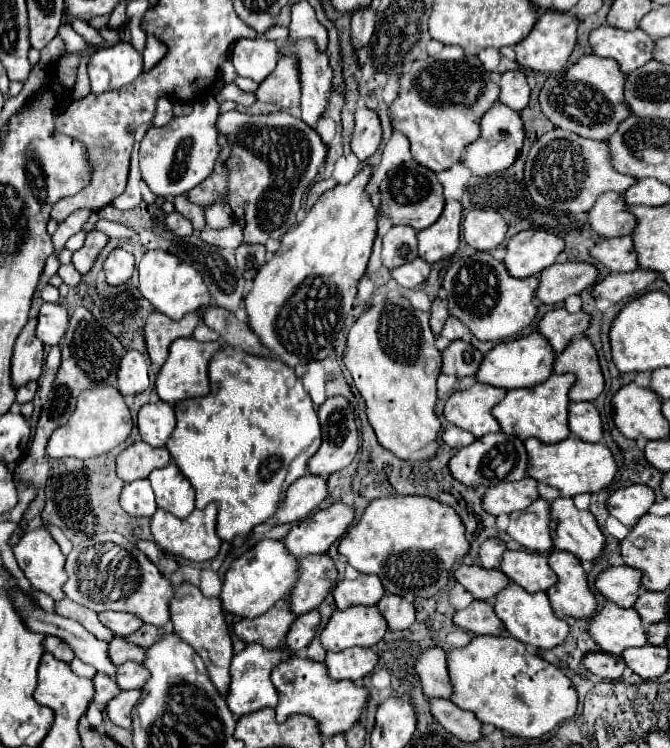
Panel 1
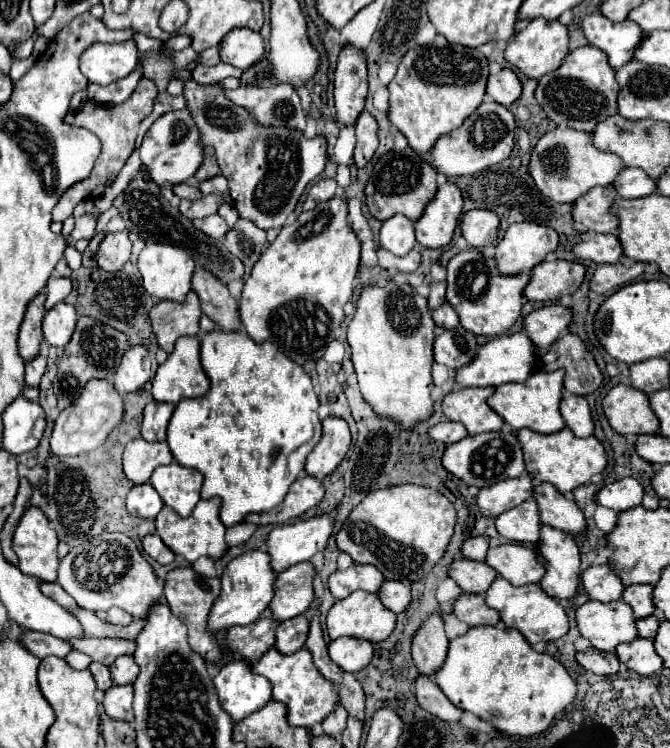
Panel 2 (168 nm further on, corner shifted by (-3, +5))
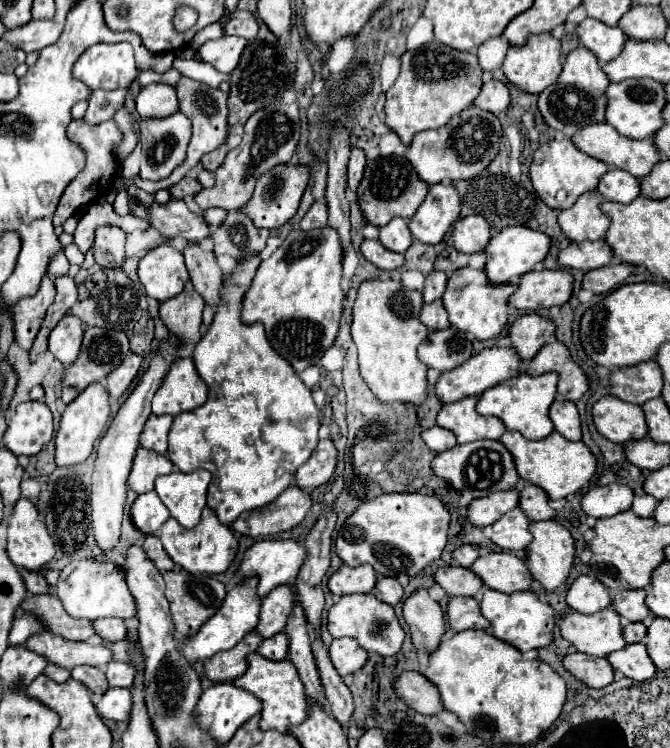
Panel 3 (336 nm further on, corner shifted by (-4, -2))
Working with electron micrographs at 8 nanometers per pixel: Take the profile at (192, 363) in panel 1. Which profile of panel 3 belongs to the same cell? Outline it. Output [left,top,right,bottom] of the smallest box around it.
[152,357,208,415]

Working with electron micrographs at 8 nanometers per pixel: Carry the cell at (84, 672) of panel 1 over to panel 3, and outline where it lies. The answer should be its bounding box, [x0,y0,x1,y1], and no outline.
[42,665,70,683]

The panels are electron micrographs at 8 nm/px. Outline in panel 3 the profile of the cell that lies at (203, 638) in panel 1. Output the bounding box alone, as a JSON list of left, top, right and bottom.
[164,569,226,641]

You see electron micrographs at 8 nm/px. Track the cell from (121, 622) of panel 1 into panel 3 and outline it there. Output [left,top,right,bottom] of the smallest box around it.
[92,619,126,643]

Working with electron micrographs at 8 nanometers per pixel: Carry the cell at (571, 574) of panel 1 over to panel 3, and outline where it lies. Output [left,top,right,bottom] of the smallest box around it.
[526,519,574,591]

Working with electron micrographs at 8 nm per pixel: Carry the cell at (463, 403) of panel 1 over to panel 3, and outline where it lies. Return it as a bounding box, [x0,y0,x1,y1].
[436,397,506,443]

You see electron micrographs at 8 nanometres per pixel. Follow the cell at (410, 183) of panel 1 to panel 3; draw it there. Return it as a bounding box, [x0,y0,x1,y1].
[358,157,428,227]

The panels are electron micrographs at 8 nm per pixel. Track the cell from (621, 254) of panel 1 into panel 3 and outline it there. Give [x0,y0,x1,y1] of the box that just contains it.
[558,241,612,271]

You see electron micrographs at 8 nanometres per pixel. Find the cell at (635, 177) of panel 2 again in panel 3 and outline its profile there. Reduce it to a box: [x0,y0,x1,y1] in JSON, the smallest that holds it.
[598,169,640,203]

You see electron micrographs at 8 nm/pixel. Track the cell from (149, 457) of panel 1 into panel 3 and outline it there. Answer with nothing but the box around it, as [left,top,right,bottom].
[128,447,174,493]

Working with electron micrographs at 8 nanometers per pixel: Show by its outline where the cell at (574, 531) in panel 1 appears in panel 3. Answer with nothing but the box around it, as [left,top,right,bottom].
[518,485,556,521]

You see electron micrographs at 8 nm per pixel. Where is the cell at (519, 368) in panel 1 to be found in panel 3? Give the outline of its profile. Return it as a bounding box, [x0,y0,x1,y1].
[434,347,520,403]

